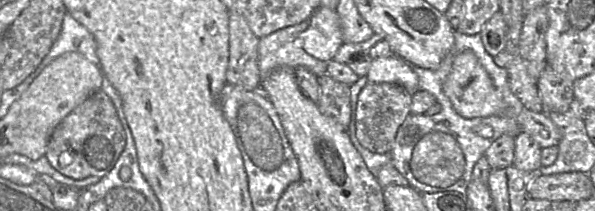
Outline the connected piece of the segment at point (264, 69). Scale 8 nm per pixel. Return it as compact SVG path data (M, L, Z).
M309 20L283 28L259 39L258 65L261 81L280 67L305 67L317 77L327 74L328 62L318 60L303 49L300 38L309 26Z

